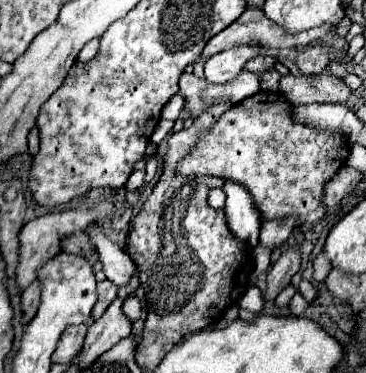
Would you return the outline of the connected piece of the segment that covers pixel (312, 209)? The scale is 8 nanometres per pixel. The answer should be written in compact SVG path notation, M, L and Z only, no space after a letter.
M257 92L217 120L213 130L179 162L177 174L217 176L245 186L263 222L297 216L301 224L313 224L327 212L321 206L323 186L345 164L347 156L349 144L339 132L297 124L291 118L291 104L283 94Z

